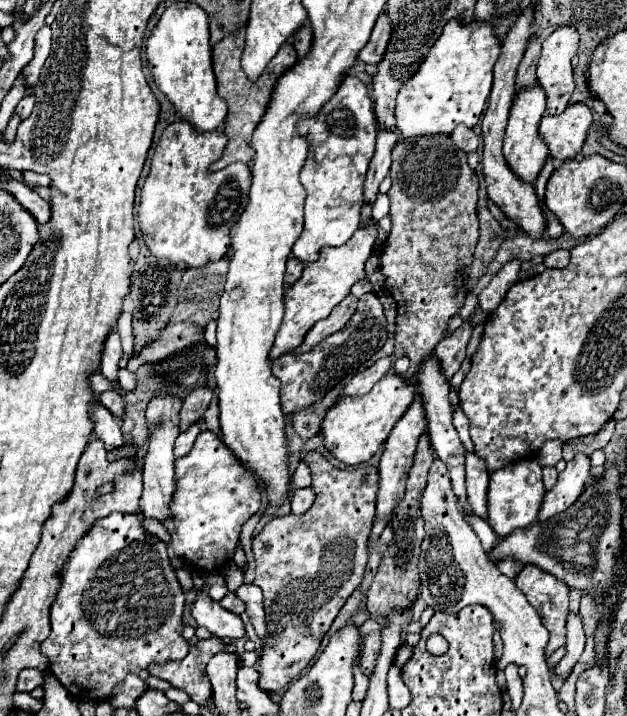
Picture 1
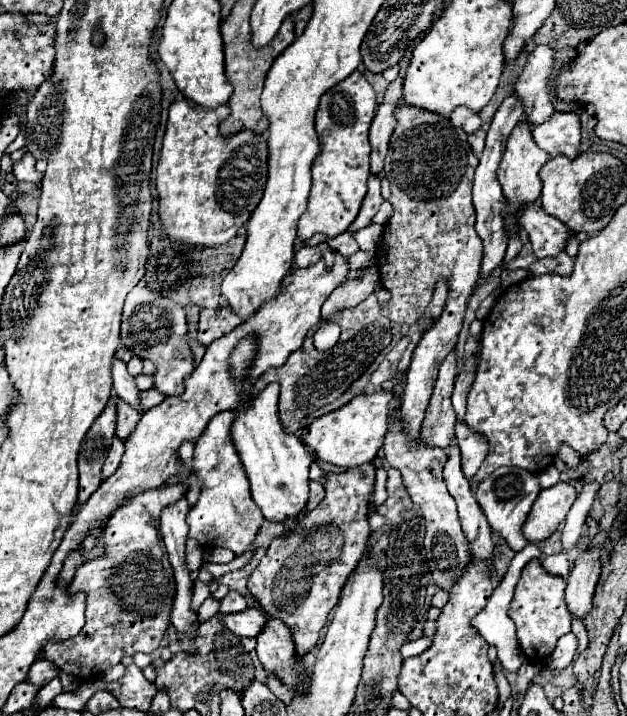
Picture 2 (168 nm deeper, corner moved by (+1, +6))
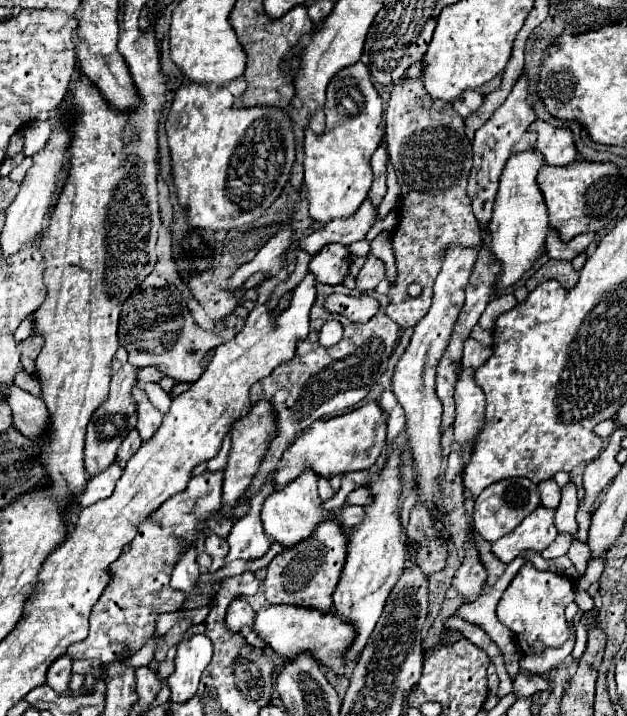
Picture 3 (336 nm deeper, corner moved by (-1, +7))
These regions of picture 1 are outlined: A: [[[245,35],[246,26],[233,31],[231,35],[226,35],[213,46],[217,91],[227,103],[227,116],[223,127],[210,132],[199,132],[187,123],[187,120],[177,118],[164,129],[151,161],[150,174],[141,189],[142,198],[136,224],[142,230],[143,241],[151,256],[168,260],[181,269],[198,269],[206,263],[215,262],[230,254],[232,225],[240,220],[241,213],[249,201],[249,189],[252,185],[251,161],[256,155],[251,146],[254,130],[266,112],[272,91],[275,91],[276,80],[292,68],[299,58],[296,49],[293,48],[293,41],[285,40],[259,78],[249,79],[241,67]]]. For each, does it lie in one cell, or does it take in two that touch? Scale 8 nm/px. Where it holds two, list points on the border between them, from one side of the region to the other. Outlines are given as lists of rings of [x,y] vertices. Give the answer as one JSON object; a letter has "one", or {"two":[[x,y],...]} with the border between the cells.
{"A":{"two":[[222,128],[226,142],[220,156],[209,167],[217,170],[238,160],[250,163]]}}

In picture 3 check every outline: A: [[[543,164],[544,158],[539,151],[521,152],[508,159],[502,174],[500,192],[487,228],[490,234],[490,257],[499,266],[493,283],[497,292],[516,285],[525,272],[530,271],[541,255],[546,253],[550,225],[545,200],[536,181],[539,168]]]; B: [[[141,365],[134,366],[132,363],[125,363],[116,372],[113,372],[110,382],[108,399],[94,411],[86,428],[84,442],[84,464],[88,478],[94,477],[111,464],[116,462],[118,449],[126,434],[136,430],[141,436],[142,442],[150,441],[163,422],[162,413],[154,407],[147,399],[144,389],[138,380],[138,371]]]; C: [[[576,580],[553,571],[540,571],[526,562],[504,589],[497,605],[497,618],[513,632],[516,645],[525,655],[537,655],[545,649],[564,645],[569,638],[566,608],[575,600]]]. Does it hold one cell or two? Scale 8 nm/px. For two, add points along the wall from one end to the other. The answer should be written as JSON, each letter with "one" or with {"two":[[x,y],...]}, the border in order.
{"A":"one","B":{"two":[[139,385],[131,393],[136,402],[136,429]]},"C":"one"}

